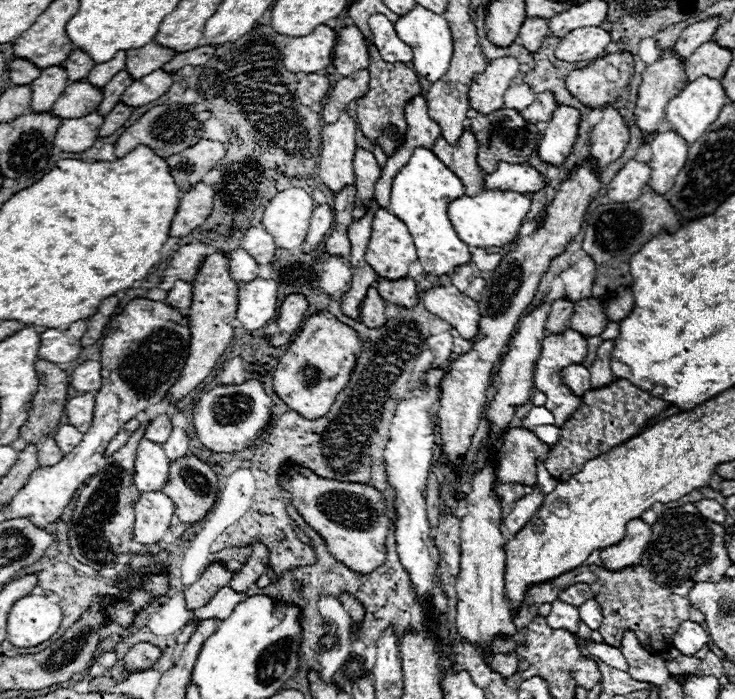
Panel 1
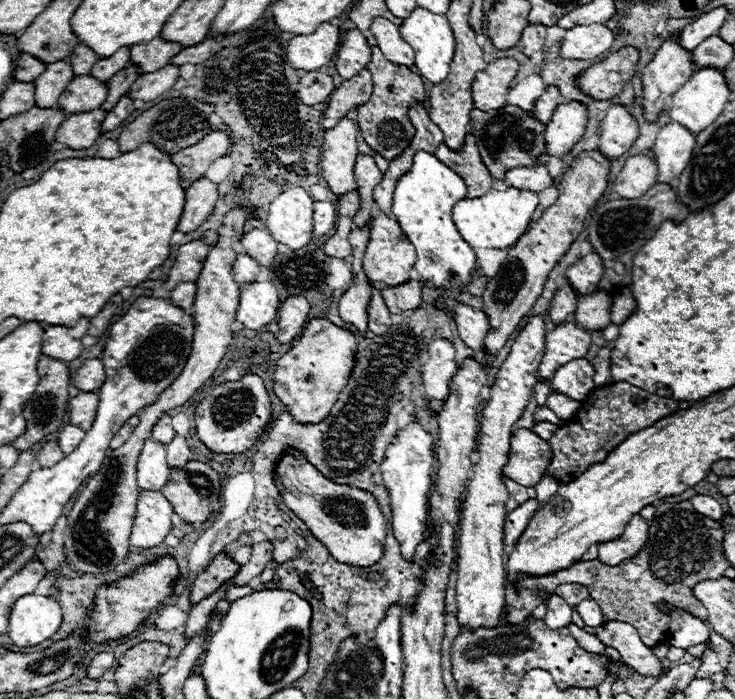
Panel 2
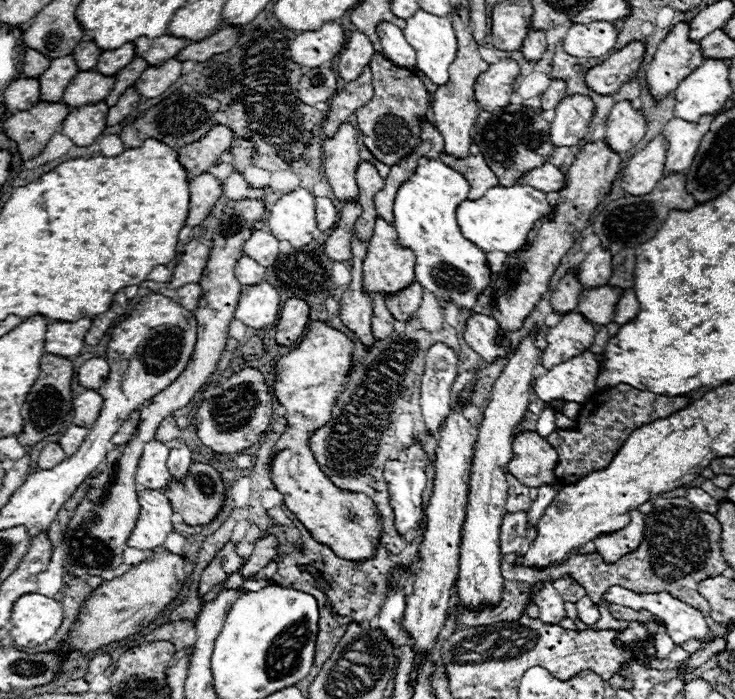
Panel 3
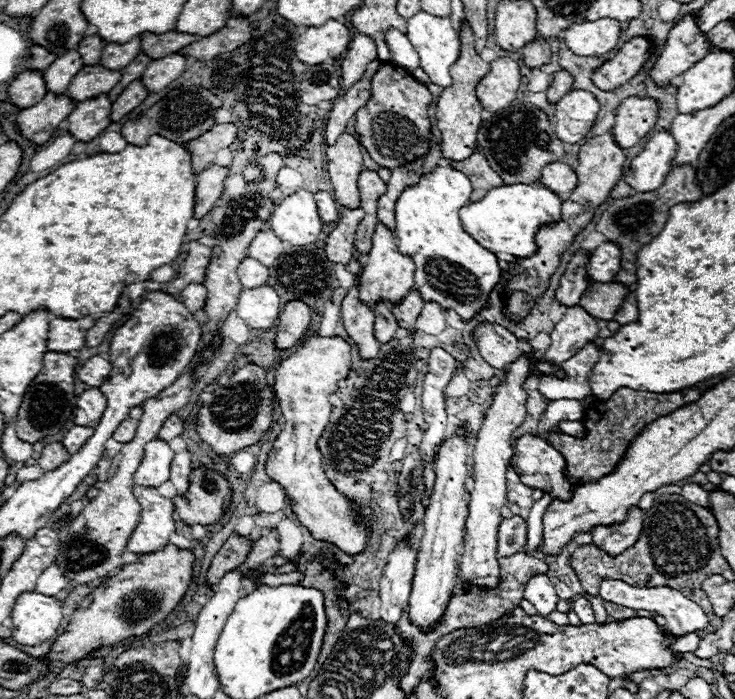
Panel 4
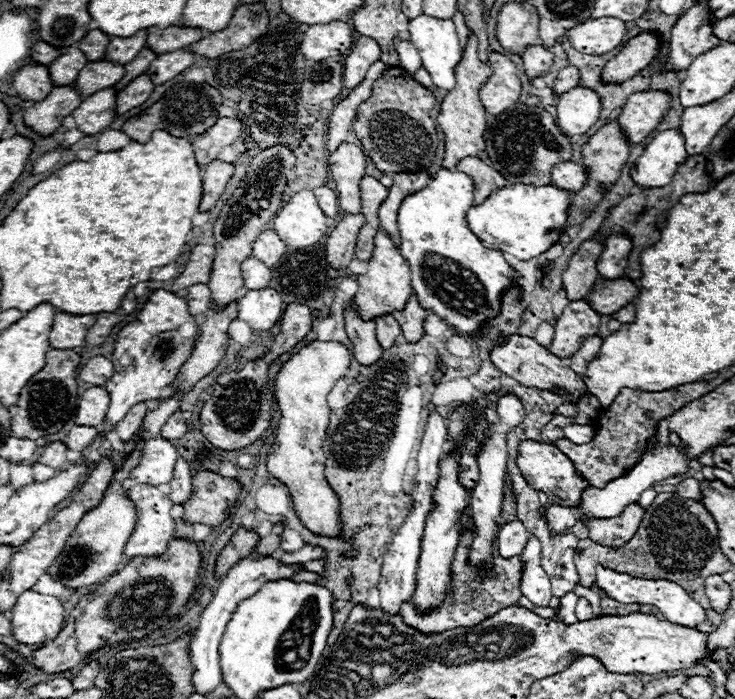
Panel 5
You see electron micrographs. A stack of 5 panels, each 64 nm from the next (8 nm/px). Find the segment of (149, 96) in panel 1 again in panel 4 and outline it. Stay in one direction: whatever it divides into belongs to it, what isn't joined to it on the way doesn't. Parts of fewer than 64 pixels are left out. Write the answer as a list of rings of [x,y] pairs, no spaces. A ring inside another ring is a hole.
[[[170,54],[168,58],[152,60],[140,78],[148,94],[156,94],[170,82],[174,82],[178,76],[182,76],[184,70],[186,70],[186,58],[180,54]]]

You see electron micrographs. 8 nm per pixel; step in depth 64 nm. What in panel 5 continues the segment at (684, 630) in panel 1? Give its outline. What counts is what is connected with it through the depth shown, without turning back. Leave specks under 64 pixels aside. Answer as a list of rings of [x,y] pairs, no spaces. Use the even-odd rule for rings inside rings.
[[[596,566],[596,578],[598,578],[600,590],[604,590],[606,596],[610,596],[612,600],[616,600],[620,604],[648,604],[648,606],[656,606],[666,616],[666,620],[672,622],[672,624],[680,624],[680,626],[686,626],[686,628],[696,628],[698,624],[702,624],[706,620],[706,610],[698,602],[688,598],[686,590],[682,590],[674,582],[630,578],[628,574],[618,574],[618,572],[606,570],[602,566]]]

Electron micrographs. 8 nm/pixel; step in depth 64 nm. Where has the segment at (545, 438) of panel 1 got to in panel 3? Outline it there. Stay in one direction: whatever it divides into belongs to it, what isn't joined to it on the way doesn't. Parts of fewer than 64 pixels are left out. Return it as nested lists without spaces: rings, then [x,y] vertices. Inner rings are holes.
[[[547,404],[546,410],[540,414],[540,418],[538,418],[538,424],[536,424],[536,432],[540,434],[540,436],[548,436],[548,434],[552,434],[554,430],[556,430],[556,424],[554,424],[554,414],[556,414],[556,410],[552,408],[552,405]]]

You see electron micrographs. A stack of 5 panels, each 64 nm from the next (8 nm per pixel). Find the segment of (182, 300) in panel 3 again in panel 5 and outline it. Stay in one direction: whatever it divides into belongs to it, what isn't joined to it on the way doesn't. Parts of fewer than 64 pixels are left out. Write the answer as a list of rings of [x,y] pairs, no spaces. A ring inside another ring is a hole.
[[[194,284],[188,288],[186,294],[186,302],[188,302],[188,310],[192,316],[202,314],[210,308],[210,290],[206,284]]]

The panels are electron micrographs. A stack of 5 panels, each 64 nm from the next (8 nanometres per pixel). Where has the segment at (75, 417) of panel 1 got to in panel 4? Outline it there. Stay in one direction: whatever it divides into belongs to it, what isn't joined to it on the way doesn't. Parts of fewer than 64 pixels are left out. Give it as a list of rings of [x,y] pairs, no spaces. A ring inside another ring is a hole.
[[[88,388],[88,390],[84,390],[78,396],[78,400],[76,400],[76,418],[74,418],[74,424],[96,428],[104,408],[106,408],[106,398],[100,392],[100,388]]]

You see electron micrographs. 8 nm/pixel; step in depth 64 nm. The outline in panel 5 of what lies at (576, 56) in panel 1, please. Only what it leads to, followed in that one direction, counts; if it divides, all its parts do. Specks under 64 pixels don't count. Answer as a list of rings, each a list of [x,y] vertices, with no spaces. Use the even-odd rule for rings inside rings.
[[[596,18],[588,20],[572,30],[568,30],[566,38],[572,44],[574,50],[582,54],[606,54],[620,46],[622,38],[626,34],[626,26],[618,18]]]

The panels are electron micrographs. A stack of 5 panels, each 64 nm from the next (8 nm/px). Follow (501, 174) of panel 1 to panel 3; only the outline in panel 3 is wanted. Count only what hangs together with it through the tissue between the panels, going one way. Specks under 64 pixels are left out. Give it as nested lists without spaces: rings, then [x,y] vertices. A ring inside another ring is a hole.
[[[542,164],[526,174],[522,174],[516,184],[528,184],[536,190],[542,190],[542,192],[550,192],[550,190],[560,190],[562,184],[564,184],[564,172],[562,170],[556,170],[552,164]]]

